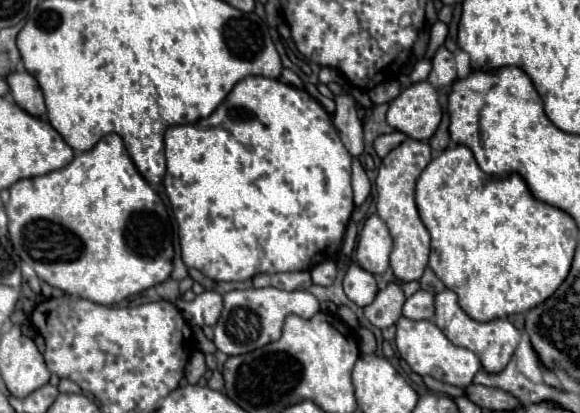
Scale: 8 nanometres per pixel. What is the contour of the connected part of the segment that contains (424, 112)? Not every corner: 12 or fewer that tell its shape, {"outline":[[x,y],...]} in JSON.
{"outline":[[428,81],[408,85],[386,121],[426,141],[442,119],[438,93]]}

